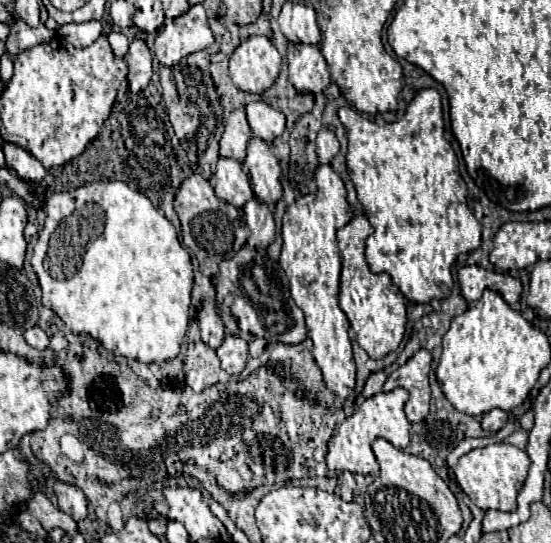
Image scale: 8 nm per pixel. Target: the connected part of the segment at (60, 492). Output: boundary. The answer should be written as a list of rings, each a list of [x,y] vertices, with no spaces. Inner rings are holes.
[[[56,481],[54,483],[54,493],[58,497],[60,511],[70,515],[74,521],[80,521],[80,519],[86,517],[86,513],[88,513],[86,511],[86,497],[82,495],[82,491],[76,485]]]

